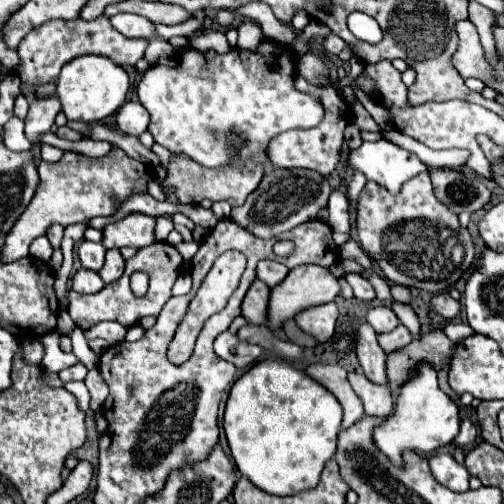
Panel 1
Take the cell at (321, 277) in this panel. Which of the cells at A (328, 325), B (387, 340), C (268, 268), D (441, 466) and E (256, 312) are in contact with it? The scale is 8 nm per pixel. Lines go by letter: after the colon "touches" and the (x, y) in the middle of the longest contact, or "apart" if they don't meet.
A: touches (313, 306)
B: apart
C: touches (282, 280)
D: apart
E: touches (267, 306)

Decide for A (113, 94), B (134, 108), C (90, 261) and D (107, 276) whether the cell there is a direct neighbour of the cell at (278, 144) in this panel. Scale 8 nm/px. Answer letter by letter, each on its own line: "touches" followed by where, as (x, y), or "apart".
A: apart
B: apart
C: apart
D: apart

